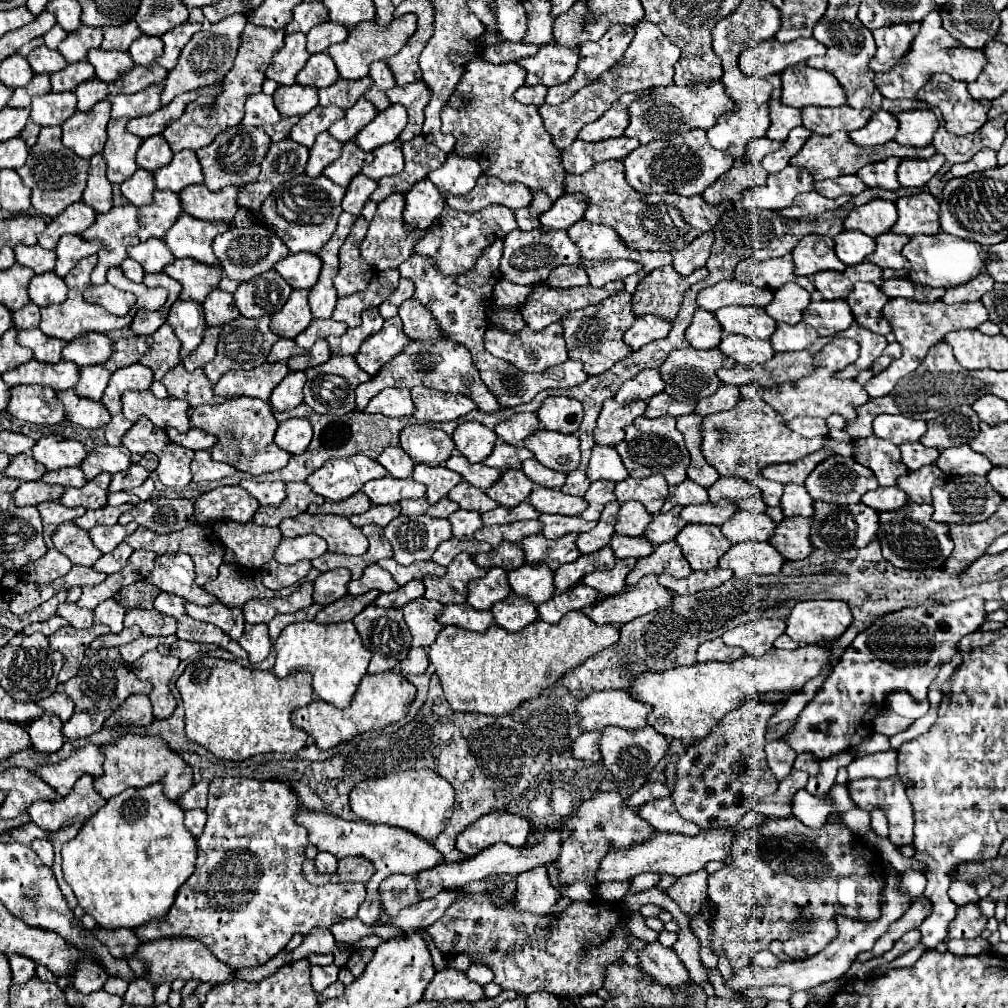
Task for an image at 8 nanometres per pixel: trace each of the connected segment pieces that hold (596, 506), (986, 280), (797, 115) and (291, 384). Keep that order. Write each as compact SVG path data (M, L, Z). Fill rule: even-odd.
M605 480L593 482L587 490L587 494L585 494L585 500L589 502L589 508L581 516L585 520L599 520L605 504L611 502L611 500L617 500L615 494L613 494L613 488L615 488L613 482L605 482Z
M981 272L977 278L973 278L971 282L965 282L963 286L951 286L947 288L943 302L945 304L955 304L955 302L975 302L981 300L981 296L985 292L989 292L993 288L993 278L987 272Z
M773 74L773 96L771 96L771 122L773 126L769 126L767 130L767 138L771 140L779 140L783 142L787 138L787 134L801 124L801 110L795 110L791 106L783 106L779 102L779 94L781 94L781 78L779 74Z
M289 372L271 394L271 404L275 410L293 410L303 402L303 384L305 384L305 372Z

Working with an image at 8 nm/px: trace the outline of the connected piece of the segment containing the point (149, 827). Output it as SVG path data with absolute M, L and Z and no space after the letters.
M159 784L129 788L93 814L79 834L63 846L63 872L79 906L107 930L135 928L165 916L179 886L193 874L195 836L183 824L185 812L165 798Z

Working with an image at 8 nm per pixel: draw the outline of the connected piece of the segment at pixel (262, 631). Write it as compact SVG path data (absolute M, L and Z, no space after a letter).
M247 624L243 636L239 638L241 648L247 650L249 662L259 664L271 652L271 638L267 634L267 624Z

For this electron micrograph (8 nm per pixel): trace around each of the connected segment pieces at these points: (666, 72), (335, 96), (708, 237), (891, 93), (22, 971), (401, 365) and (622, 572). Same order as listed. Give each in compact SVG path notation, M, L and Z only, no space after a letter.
M641 20L635 24L635 38L631 46L625 50L625 56L607 72L603 72L595 82L583 86L579 92L575 92L569 100L563 104L551 106L543 104L539 108L539 114L543 118L545 130L551 134L553 144L559 150L565 150L571 146L571 142L577 138L579 130L601 118L611 104L625 92L639 92L639 90L649 90L653 86L671 86L673 84L673 74L675 74L675 62L679 60L681 50L667 40L667 36L651 22Z
M369 76L361 78L361 80L343 80L343 78L339 78L333 86L319 90L319 104L321 106L335 104L343 110L349 110L365 94L365 90L369 86L371 86Z
M709 230L707 234L701 234L695 238L687 248L675 250L673 254L673 268L679 270L679 274L687 276L693 270L705 266L709 254L711 254L711 244L713 244L713 232Z
M933 10L921 20L921 30L915 36L915 42L911 42L911 50L907 52L907 58L903 58L903 62L899 62L899 66L895 66L895 70L891 70L889 74L875 74L873 82L875 82L875 88L887 98L911 98L913 100L917 90L929 80L931 74L945 72L949 76L955 76L957 80L973 82L983 70L985 62L987 58L981 50L967 48L959 40L955 40L951 34L947 34L947 30L943 30L941 26L939 12Z
M11 954L9 964L11 964L11 970L13 970L13 982L17 982L17 984L23 984L31 976L35 976L35 962L31 962L31 958Z
M439 338L439 342L415 342L411 340L403 352L399 352L391 362L387 362L377 376L373 376L369 382L361 384L357 392L357 406L363 410L373 396L377 396L383 388L413 388L413 386L427 386L435 388L441 392L453 392L453 394L463 394L471 398L479 410L483 412L497 412L501 406L495 400L495 396L487 390L487 386L479 378L479 370L471 362L469 350L453 342L449 338Z
M627 558L627 560L617 560L615 568L607 570L607 572L591 572L583 578L583 582L591 588L595 588L599 594L603 596L613 596L625 590L625 576L633 570L635 566L635 558Z

